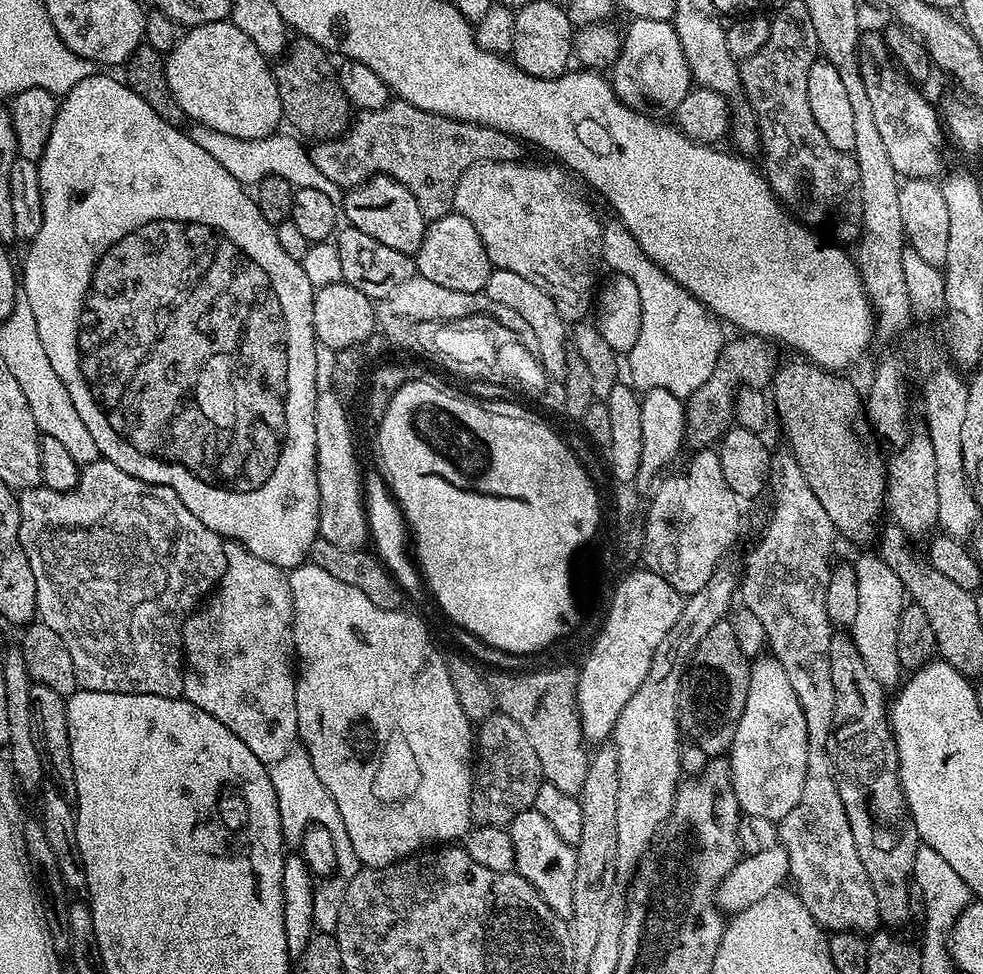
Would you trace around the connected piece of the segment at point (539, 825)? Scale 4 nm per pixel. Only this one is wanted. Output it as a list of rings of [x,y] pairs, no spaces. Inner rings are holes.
[[[531,807],[513,818],[507,826],[510,838],[514,842],[514,858],[516,859],[515,871],[520,873],[538,894],[554,910],[554,914],[568,918],[574,910],[574,870],[576,869],[575,847],[562,842],[554,826],[542,818],[535,808]]]

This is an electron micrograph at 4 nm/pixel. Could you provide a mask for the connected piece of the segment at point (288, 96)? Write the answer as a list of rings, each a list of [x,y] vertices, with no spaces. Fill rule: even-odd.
[[[297,35],[284,55],[279,57],[277,64],[280,65],[274,68],[283,119],[287,123],[289,120],[301,137],[309,136],[312,142],[343,136],[354,119],[354,109],[346,94],[342,94],[337,69],[331,68],[332,60],[333,57],[322,46],[310,42],[310,38]]]

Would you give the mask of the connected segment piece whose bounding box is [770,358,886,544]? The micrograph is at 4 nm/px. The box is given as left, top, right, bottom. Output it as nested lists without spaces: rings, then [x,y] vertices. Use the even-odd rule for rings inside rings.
[[[803,358],[792,359],[796,360],[777,367],[770,385],[770,404],[775,419],[777,416],[784,427],[784,436],[788,439],[786,447],[794,454],[798,466],[802,466],[810,490],[814,490],[818,502],[822,502],[822,510],[830,514],[830,522],[834,522],[837,533],[856,544],[868,544],[871,540],[873,543],[878,536],[876,519],[886,508],[886,464],[876,453],[875,446],[856,433],[860,416],[862,420],[862,392],[847,380],[847,375],[827,372]]]

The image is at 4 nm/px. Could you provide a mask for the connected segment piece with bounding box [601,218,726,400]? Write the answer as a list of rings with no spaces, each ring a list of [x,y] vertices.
[[[615,218],[609,220],[609,223],[607,221],[603,225],[603,254],[601,256],[601,259],[603,260],[605,266],[607,264],[607,269],[609,271],[622,273],[628,276],[628,278],[632,278],[633,282],[635,282],[636,286],[638,286],[638,293],[640,295],[641,326],[639,330],[639,336],[636,338],[634,346],[628,352],[631,370],[633,370],[634,388],[645,392],[650,389],[660,387],[672,392],[672,394],[676,395],[678,398],[686,400],[692,396],[694,391],[698,390],[698,388],[702,386],[702,383],[706,382],[707,378],[710,378],[710,374],[713,373],[714,366],[717,365],[718,354],[724,348],[724,345],[726,343],[726,335],[724,336],[721,328],[723,325],[714,316],[712,316],[712,314],[708,311],[707,308],[704,307],[700,300],[694,299],[694,297],[690,295],[690,293],[686,291],[684,287],[678,286],[678,284],[674,282],[674,280],[670,278],[668,274],[662,271],[661,268],[658,267],[658,265],[654,263],[647,254],[645,254],[645,251],[642,250],[641,246],[638,245],[638,242],[635,241],[634,236],[630,234],[628,230],[626,230],[624,224],[622,224],[620,220],[617,220]]]

